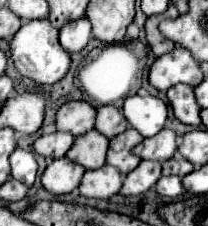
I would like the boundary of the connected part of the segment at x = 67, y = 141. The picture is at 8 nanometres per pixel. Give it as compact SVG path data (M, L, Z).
M54 131L48 135L40 135L32 147L34 147L34 153L38 153L46 159L58 159L58 157L66 155L66 151L72 147L72 143L74 143L74 135Z

